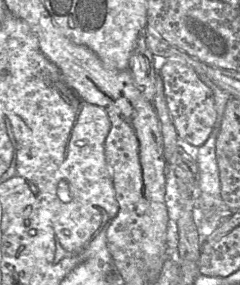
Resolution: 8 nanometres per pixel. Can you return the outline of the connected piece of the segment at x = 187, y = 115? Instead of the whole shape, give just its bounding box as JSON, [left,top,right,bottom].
[158,62,217,148]

